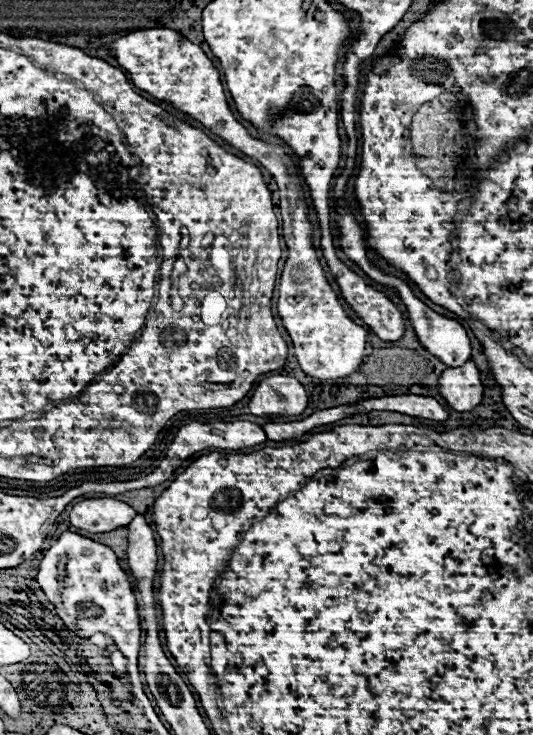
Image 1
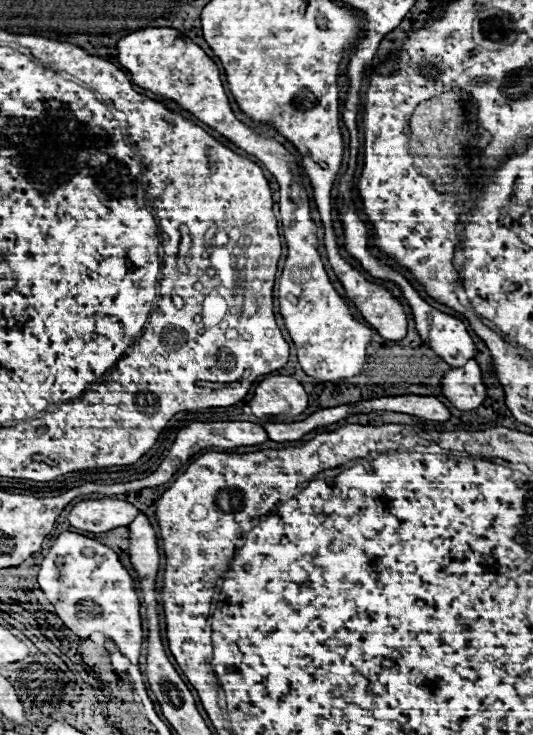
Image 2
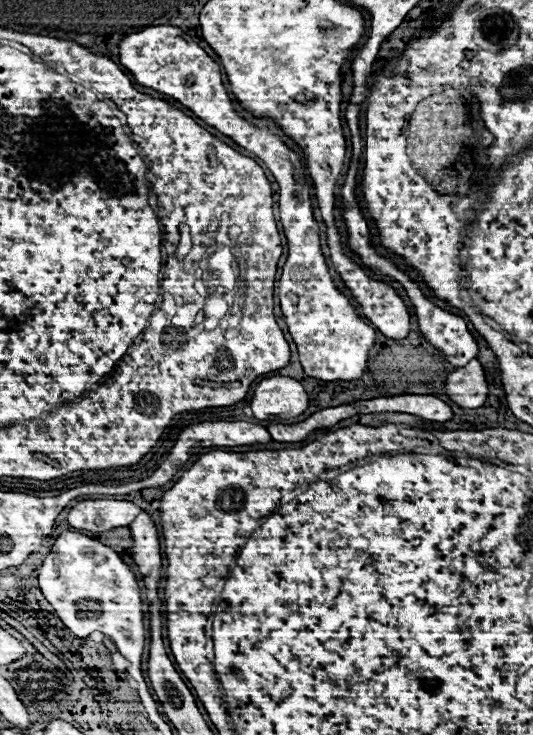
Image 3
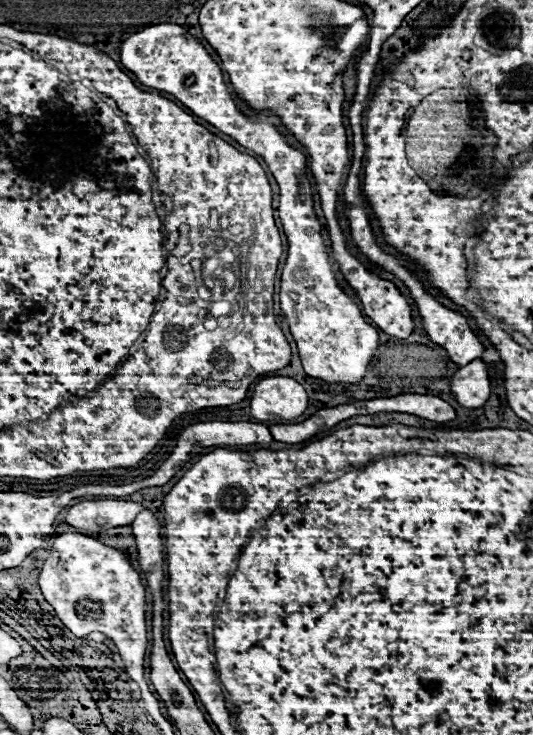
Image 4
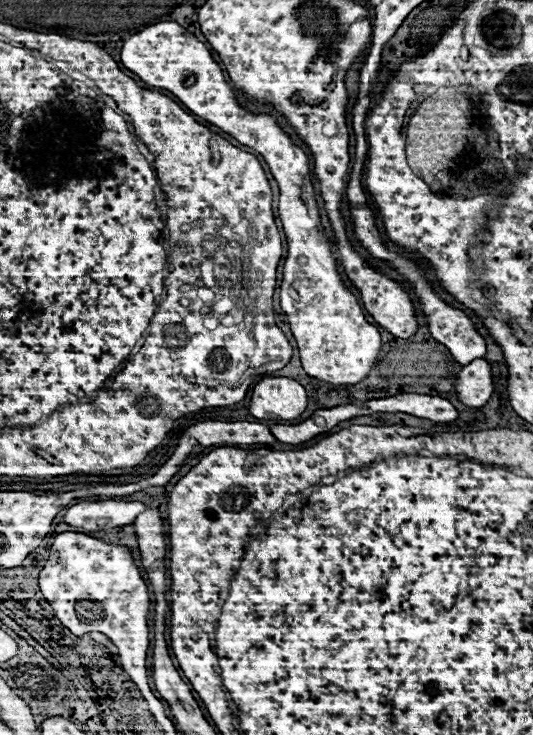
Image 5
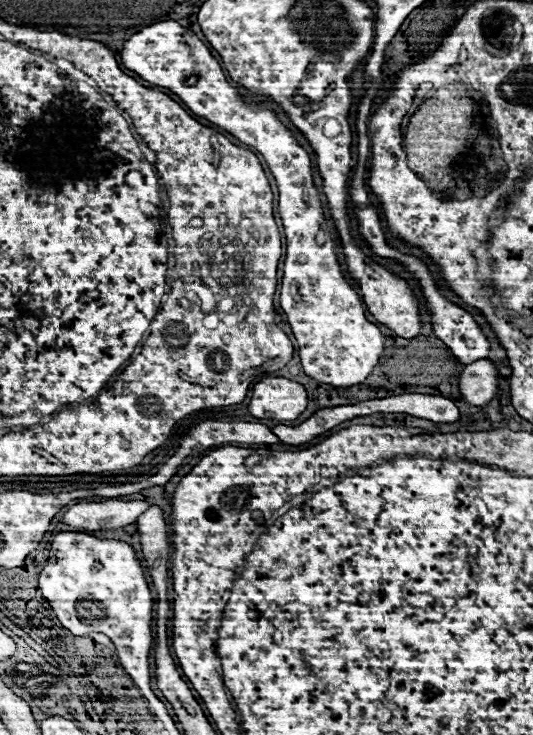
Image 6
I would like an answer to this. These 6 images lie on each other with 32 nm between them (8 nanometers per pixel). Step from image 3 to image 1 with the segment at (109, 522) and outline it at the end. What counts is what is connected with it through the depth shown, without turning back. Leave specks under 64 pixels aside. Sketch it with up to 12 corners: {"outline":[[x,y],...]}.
{"outline":[[114,498],[74,504],[70,524],[98,534],[128,526],[138,512]]}

